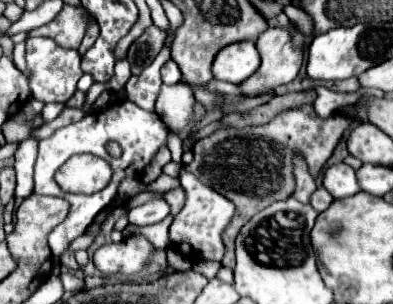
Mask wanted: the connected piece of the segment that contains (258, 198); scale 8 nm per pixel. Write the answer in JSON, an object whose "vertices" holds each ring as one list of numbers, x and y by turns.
{"vertices":[[304,104,300,108,288,108,278,112,268,124,262,126,246,126,234,128,224,126,212,132,208,138,202,138,194,144,194,160,186,166,188,172,198,176,204,184,224,194,236,206,236,218,224,232,226,254,222,264,234,268,234,240,240,228,262,208,270,206,276,200,286,200,294,192,294,154,300,152,308,158,308,148,312,152,312,178,318,176,326,160,332,156,336,144,340,142,344,130,352,124,352,118,334,112,328,118,320,118,312,104]]}

